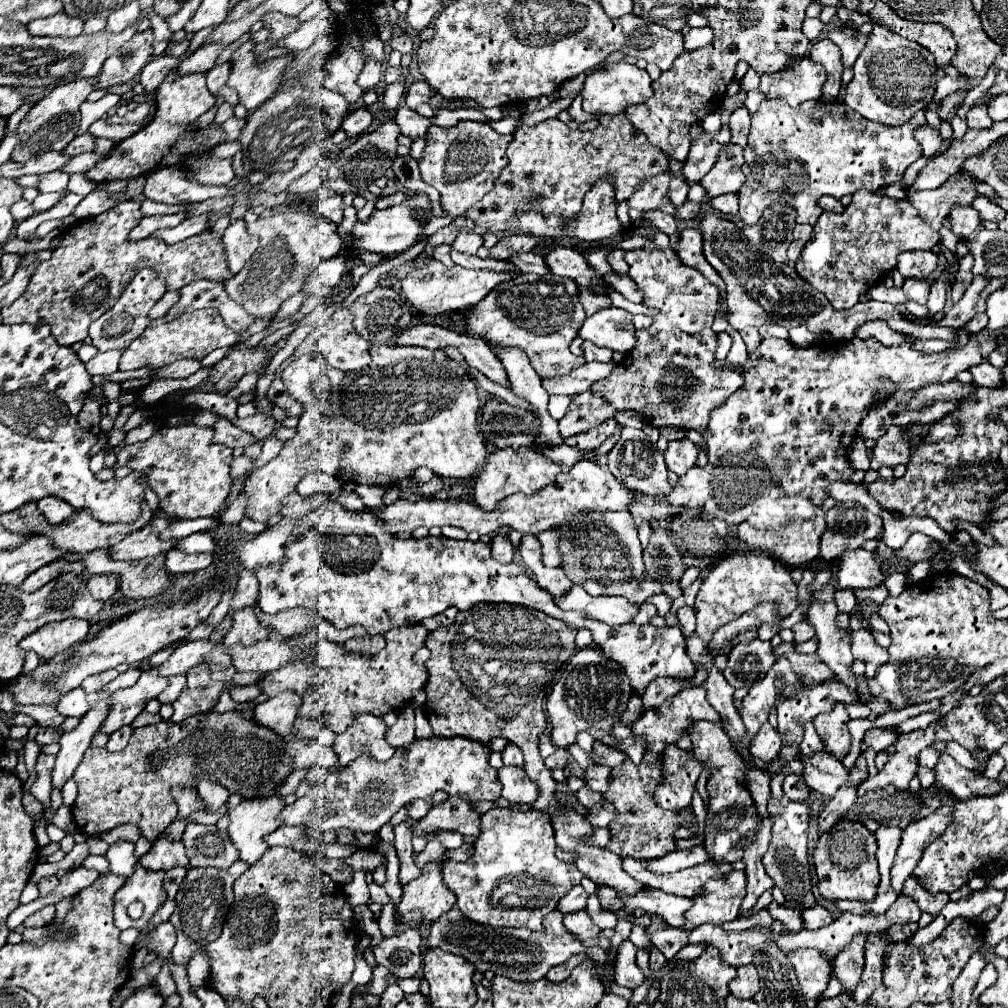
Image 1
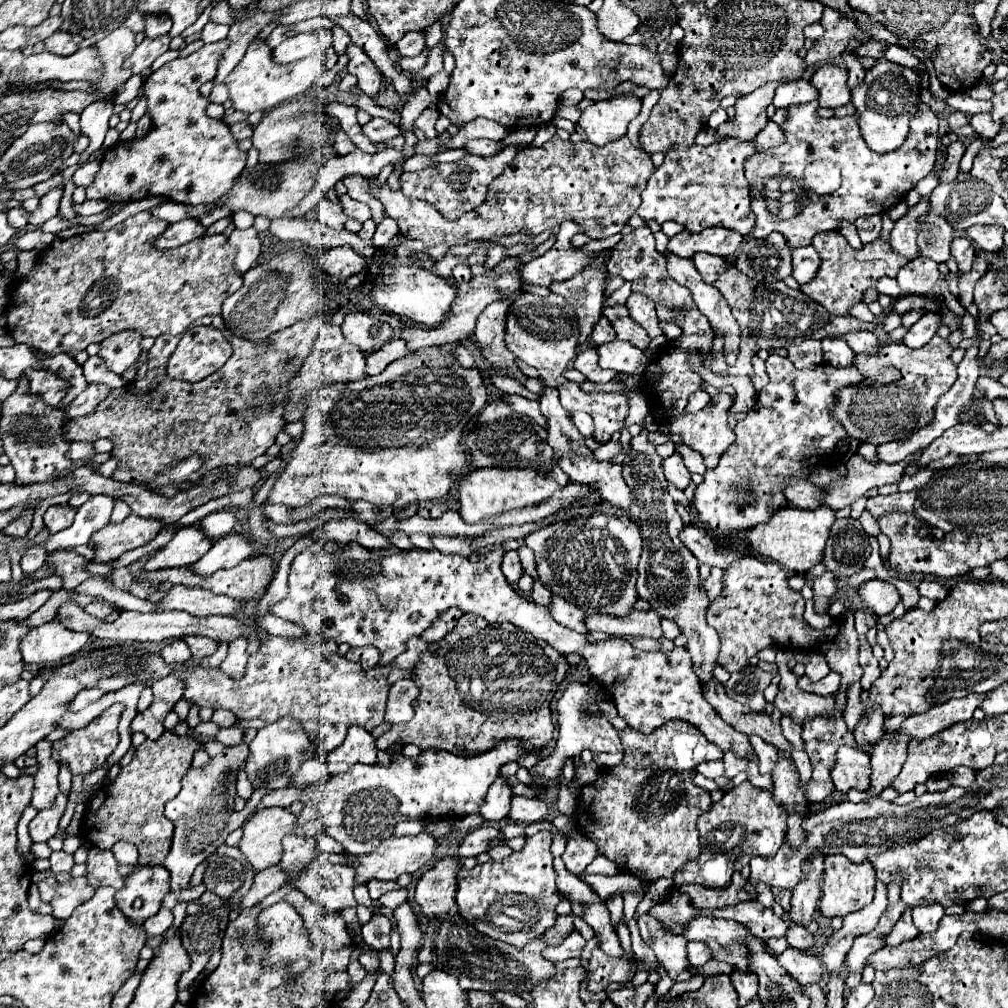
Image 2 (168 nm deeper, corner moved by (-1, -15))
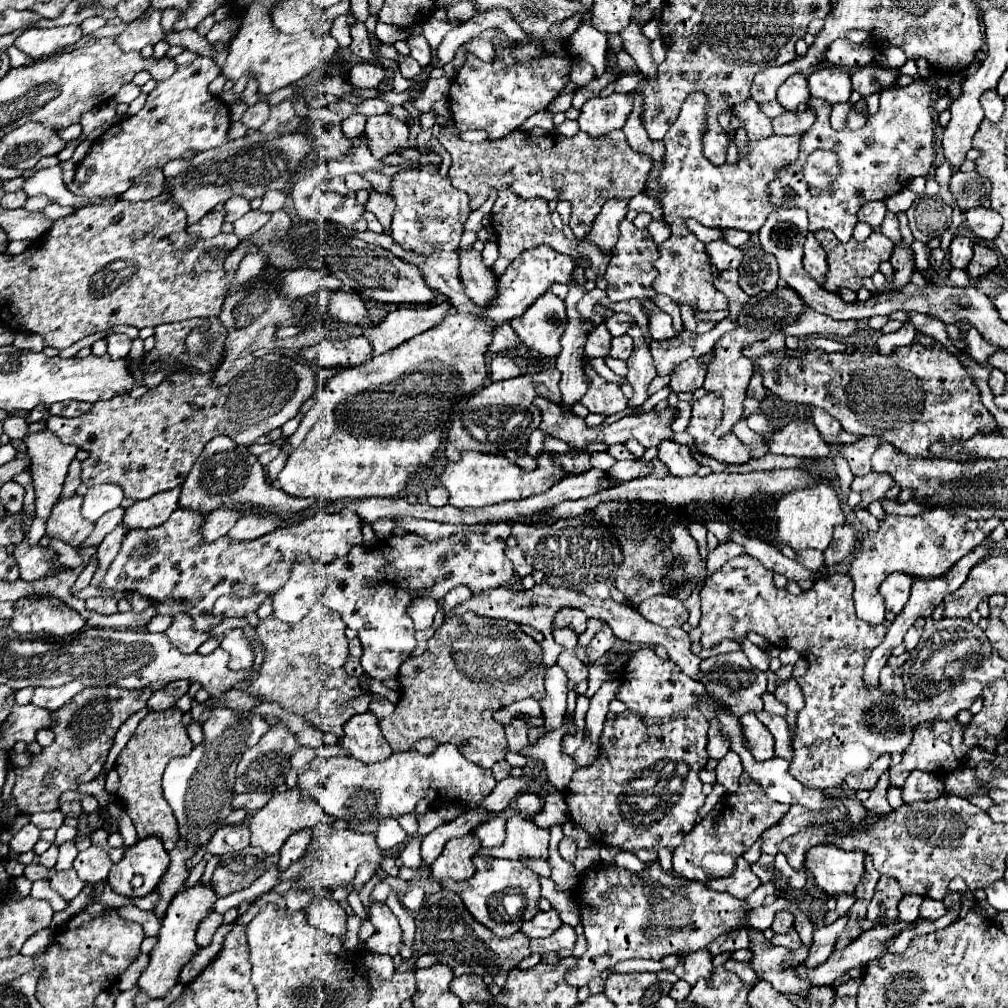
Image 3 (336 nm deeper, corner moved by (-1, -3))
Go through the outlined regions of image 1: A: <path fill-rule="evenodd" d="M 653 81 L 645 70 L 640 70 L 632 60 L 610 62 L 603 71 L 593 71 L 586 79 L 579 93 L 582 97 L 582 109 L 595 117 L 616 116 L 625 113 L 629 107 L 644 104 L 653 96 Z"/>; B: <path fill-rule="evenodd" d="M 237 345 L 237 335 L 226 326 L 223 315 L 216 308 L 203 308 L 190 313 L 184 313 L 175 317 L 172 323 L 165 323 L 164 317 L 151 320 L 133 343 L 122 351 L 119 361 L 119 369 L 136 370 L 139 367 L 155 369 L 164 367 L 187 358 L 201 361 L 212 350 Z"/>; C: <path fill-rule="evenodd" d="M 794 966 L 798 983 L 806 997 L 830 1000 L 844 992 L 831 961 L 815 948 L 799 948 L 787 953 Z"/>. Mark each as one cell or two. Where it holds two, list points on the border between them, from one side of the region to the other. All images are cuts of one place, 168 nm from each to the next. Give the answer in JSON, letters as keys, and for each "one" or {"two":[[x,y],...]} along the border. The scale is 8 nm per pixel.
{"A":"one","B":"one","C":{"two":[[832,969],[829,972],[828,983],[819,997]]}}

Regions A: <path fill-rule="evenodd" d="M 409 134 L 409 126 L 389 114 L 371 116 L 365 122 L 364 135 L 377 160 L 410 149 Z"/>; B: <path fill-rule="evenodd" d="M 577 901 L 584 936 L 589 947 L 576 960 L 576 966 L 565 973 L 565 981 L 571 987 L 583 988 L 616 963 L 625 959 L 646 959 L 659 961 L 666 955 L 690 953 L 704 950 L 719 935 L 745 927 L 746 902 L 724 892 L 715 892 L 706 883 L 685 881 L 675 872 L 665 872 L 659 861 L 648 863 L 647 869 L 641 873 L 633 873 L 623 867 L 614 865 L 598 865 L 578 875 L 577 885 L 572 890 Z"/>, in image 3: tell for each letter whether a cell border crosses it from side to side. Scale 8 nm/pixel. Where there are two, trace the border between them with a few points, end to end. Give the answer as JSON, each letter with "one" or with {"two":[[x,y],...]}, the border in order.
{"A":"one","B":"one"}

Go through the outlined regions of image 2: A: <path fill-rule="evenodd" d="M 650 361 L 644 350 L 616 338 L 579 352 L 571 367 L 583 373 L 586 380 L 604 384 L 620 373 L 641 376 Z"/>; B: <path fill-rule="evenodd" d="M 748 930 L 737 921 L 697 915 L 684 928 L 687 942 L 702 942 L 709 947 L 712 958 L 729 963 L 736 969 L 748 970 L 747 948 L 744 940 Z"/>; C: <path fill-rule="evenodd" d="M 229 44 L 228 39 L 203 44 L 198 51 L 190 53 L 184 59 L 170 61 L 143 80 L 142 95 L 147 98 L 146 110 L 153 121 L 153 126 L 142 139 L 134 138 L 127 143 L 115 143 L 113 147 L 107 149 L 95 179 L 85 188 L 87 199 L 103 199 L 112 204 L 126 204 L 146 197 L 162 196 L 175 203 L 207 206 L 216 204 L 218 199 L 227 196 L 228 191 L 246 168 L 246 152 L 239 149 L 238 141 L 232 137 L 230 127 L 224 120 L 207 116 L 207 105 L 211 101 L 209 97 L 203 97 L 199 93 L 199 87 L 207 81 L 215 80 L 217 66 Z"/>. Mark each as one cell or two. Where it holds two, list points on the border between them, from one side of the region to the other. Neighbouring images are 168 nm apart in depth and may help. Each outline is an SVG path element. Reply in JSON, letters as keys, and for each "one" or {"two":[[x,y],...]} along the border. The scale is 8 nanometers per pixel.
{"A":{"two":[[594,347],[597,353],[598,364],[603,368],[612,369],[618,373]]},"B":"one","C":"one"}

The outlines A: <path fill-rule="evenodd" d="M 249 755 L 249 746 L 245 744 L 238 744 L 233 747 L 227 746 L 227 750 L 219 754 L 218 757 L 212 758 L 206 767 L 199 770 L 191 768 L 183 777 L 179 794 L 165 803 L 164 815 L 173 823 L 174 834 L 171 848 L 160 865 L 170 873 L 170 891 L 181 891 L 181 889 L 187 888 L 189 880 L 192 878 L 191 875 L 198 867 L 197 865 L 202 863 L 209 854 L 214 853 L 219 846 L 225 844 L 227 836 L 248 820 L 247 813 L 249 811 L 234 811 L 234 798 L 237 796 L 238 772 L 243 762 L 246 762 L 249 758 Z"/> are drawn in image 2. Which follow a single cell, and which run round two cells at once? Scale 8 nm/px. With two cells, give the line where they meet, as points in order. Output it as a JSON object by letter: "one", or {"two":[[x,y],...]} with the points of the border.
{"A":"one"}

